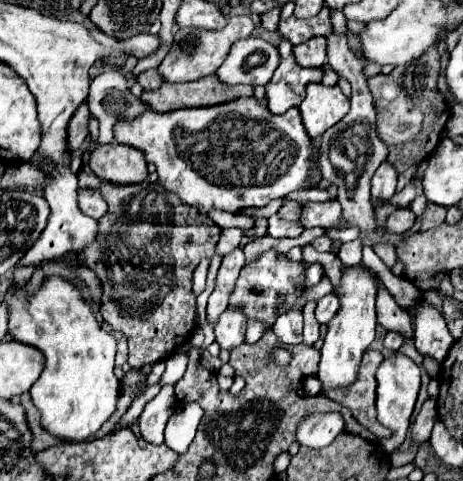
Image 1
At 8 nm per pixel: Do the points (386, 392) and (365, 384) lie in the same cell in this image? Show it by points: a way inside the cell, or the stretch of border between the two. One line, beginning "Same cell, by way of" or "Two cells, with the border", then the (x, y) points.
Two cells, with the border (381, 442), (393, 436), (393, 431), (389, 430), (389, 428), (385, 428), (385, 426), (383, 426), (377, 420), (376, 373), (384, 358)

